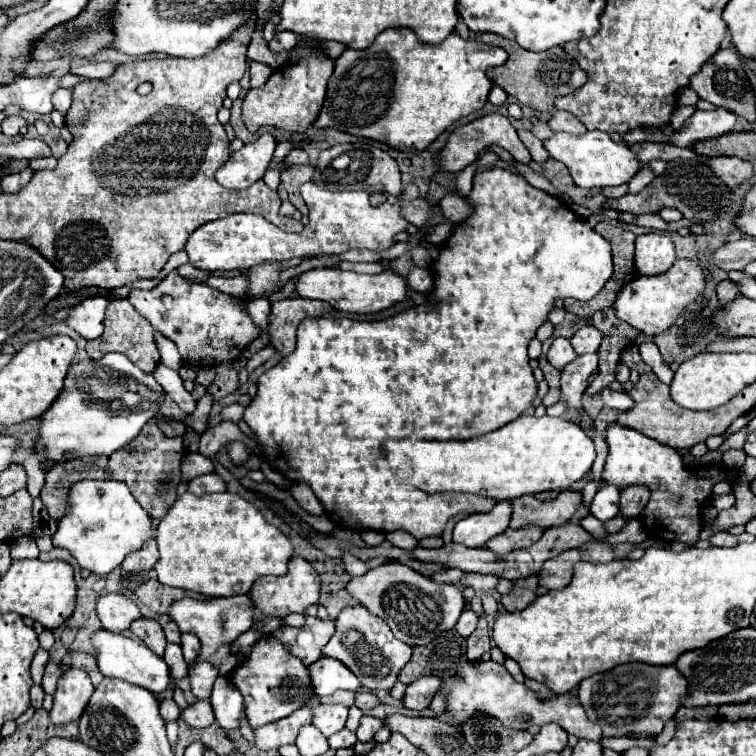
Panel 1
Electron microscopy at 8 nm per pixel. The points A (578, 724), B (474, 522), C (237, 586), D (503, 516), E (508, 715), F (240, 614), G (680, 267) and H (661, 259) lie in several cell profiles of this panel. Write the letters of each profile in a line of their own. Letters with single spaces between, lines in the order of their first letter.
A E
B D
C
F
G
H

